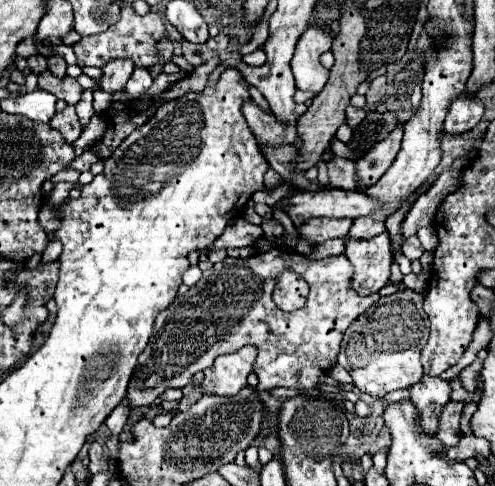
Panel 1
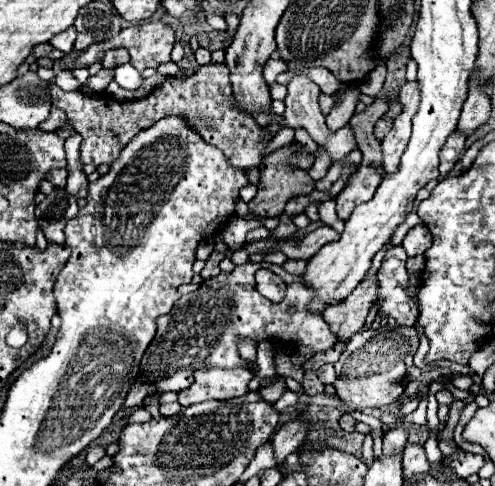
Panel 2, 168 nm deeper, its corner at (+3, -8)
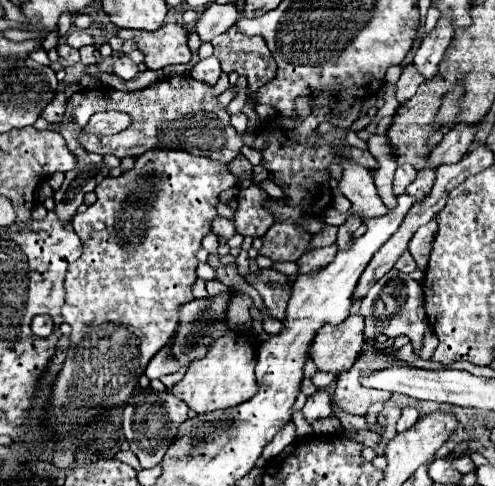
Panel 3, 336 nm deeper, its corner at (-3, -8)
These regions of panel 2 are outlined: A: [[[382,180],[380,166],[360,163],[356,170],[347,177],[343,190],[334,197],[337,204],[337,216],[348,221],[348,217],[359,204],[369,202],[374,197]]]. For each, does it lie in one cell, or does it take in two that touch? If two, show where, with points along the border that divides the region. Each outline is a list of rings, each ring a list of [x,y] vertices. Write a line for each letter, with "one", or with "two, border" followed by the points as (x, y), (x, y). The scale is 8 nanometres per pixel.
A: one

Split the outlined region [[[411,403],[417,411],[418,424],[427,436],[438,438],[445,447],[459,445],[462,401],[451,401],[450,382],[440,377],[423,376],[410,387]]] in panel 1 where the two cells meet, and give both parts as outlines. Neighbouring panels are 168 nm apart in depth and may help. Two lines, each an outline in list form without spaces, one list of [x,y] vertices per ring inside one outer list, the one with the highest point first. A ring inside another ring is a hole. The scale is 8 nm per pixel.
[[[424,375],[419,383],[410,387],[410,391],[410,399],[417,411],[419,427],[427,436],[434,437],[438,432],[443,408],[451,401],[450,382],[440,377]]]
[[[449,401],[445,408],[443,408],[438,432],[434,438],[438,438],[445,447],[455,447],[459,445],[461,438],[461,430],[459,429],[460,416],[462,414],[463,406],[466,403],[462,401]]]

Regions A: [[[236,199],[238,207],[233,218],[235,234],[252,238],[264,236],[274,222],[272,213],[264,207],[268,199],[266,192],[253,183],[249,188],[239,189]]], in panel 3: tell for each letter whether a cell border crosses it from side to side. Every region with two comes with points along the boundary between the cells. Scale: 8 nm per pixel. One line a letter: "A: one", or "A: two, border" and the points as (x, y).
A: one

